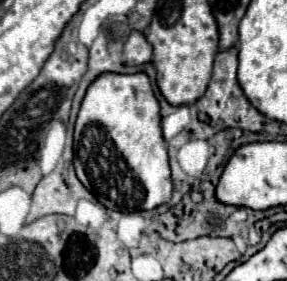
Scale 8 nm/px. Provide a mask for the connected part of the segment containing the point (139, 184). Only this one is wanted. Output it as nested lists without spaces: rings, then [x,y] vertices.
[[[111,73],[99,75],[83,97],[77,123],[75,123],[75,171],[79,181],[113,211],[129,213],[141,209],[155,209],[171,199],[171,171],[167,159],[167,143],[161,133],[159,101],[151,89],[147,73],[133,75]]]

